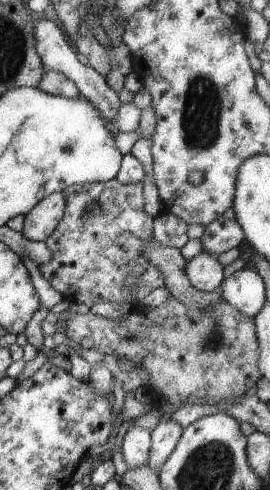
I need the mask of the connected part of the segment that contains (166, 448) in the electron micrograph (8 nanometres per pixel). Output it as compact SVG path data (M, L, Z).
M163 418L151 432L149 467L157 471L160 465L173 453L184 428L173 420Z

